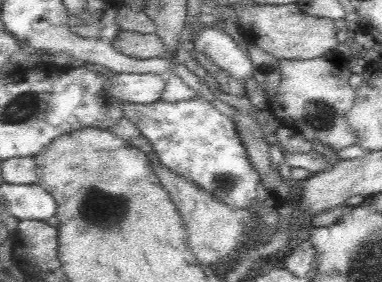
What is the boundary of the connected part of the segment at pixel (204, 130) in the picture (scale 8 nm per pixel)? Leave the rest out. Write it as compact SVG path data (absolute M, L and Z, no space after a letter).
M175 62L174 66L174 72L185 85L196 91L193 99L175 103L159 100L147 105L126 102L123 105L123 116L131 120L142 136L150 141L153 151L167 169L213 193L217 200L229 206L257 209L260 175L249 161L243 140L235 128L235 121L211 104L214 94L203 79L182 62Z

